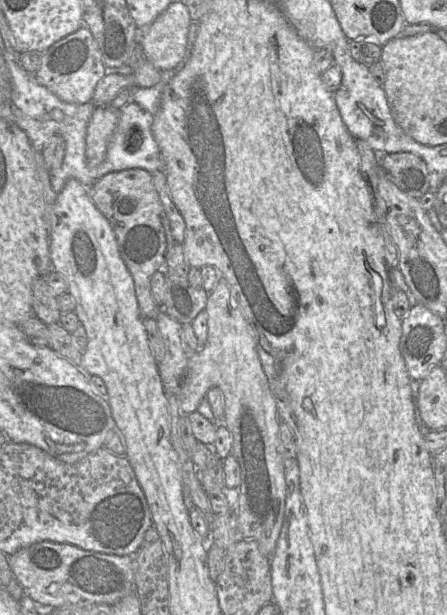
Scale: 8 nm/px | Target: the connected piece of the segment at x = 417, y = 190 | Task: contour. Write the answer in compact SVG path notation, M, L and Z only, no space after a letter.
M409 152L383 154L379 165L385 176L407 195L420 199L429 191L429 172L421 157Z

